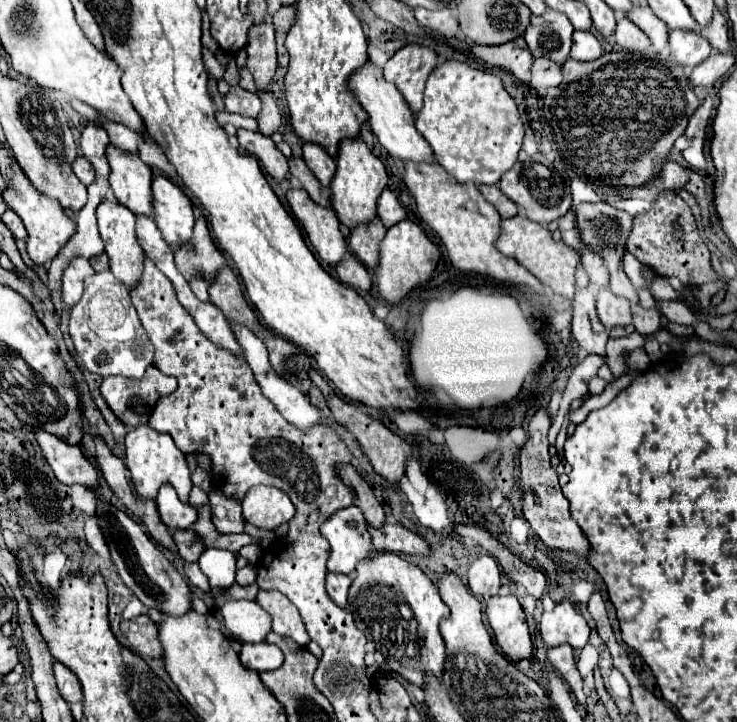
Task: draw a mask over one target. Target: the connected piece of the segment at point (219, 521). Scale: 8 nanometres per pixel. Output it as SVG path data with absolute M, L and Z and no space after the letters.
M212 489L208 497L212 505L212 523L216 525L218 533L242 533L244 517L240 503L224 497L218 489Z

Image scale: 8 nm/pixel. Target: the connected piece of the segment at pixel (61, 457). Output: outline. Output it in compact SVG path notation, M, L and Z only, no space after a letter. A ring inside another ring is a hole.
M42 429L36 431L36 439L60 483L68 487L72 485L84 485L88 489L98 487L98 473L94 465L84 457L78 445L68 445L60 437L50 435Z

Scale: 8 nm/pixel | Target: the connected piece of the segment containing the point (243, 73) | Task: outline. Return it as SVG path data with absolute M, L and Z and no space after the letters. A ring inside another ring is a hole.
M244 65L244 67L240 67L240 83L238 83L242 89L246 89L246 91L252 91L252 93L256 93L256 85L254 85L254 79L252 79L252 73L248 71L248 67Z

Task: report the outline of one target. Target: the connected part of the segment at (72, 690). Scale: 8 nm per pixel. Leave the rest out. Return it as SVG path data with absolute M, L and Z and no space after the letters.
M54 663L54 675L56 675L56 683L58 683L58 689L60 689L60 695L68 703L80 703L84 699L82 685L80 685L78 677L72 671L68 671L64 665Z

